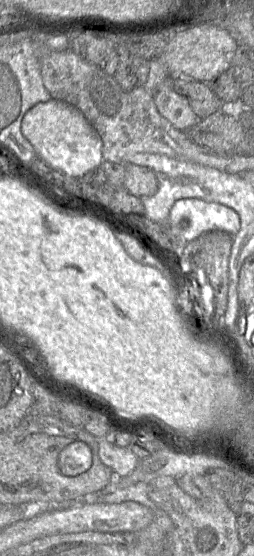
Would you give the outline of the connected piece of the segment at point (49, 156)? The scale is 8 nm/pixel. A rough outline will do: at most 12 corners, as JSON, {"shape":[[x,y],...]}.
{"shape":[[65,101],[34,105],[21,132],[70,177],[103,162],[101,137]]}

